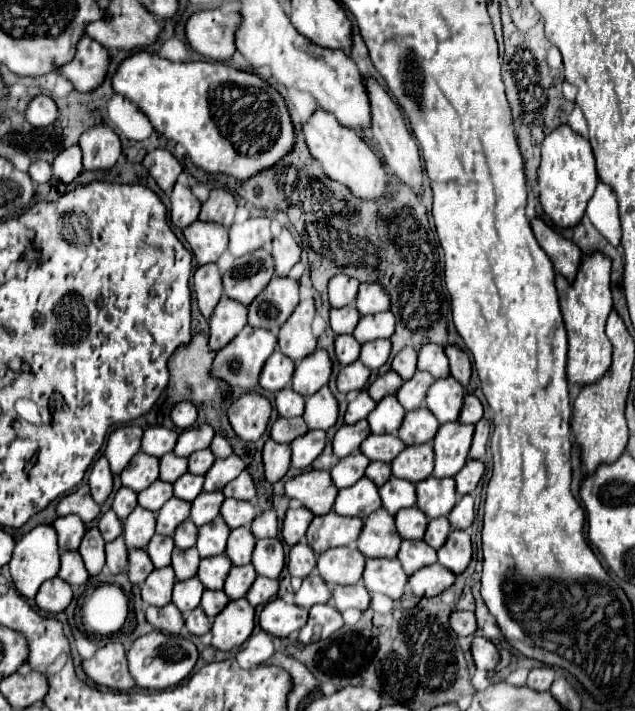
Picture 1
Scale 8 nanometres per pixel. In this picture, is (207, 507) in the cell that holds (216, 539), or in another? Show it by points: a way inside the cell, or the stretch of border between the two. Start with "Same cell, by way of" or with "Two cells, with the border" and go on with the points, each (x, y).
Two cells, with the border (198, 527), (204, 526), (205, 524), (212, 522), (218, 515), (220, 515)

